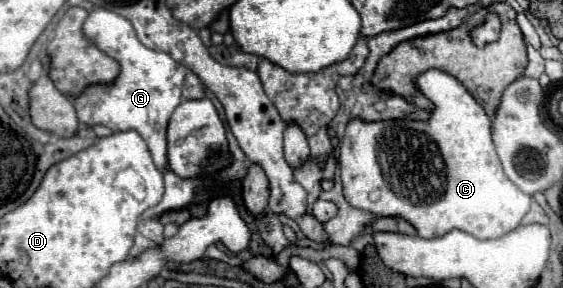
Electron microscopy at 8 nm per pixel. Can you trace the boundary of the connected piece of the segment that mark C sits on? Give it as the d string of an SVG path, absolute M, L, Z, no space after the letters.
M427 69L415 79L419 91L434 105L429 121L401 119L363 123L361 119L353 119L347 125L339 153L345 199L353 207L371 211L377 217L403 217L415 227L417 235L425 239L445 235L451 229L467 231L479 239L497 239L519 227L529 211L531 197L515 187L515 183L503 173L491 141L491 121L483 107L445 71Z

